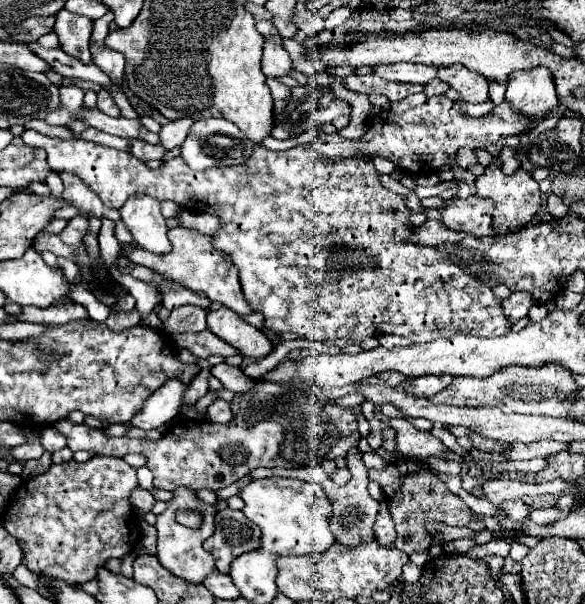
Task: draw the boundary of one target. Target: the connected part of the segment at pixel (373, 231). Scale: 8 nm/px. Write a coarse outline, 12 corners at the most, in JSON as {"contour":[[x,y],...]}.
{"contour":[[21,139],[103,205],[211,237],[275,333],[499,337],[501,299],[409,243],[371,161],[311,145],[149,169]]}

